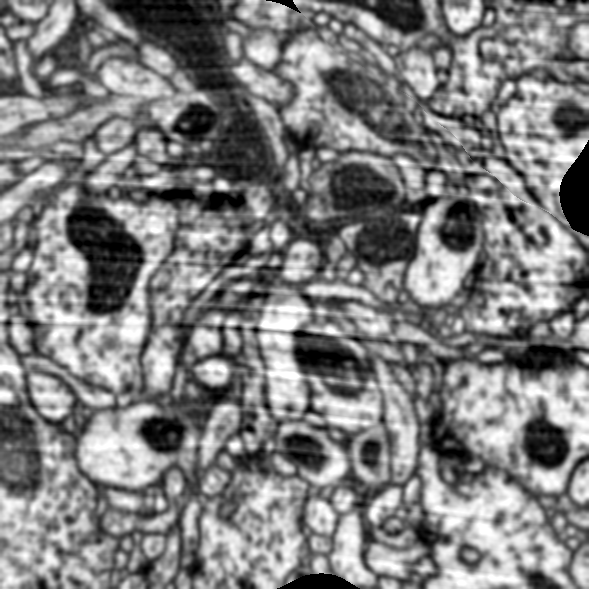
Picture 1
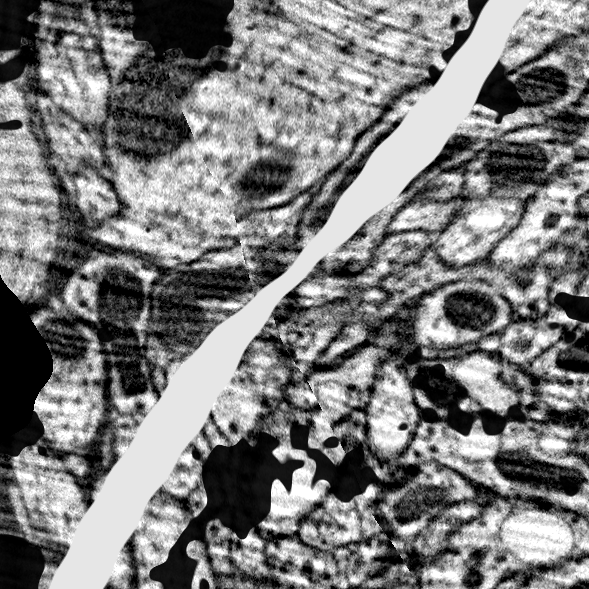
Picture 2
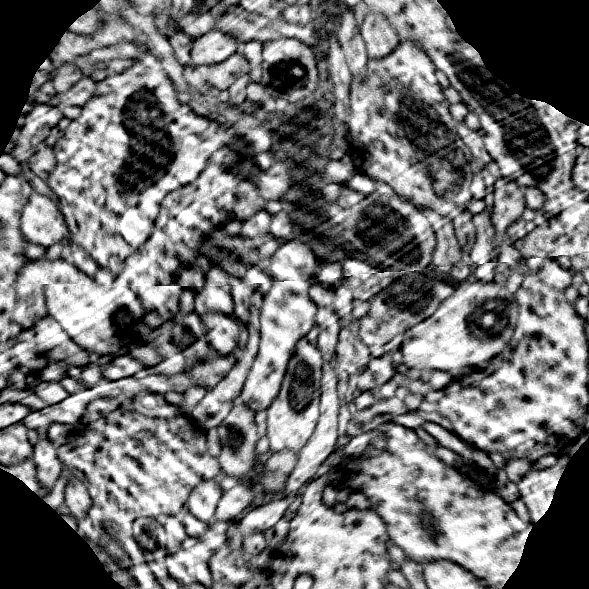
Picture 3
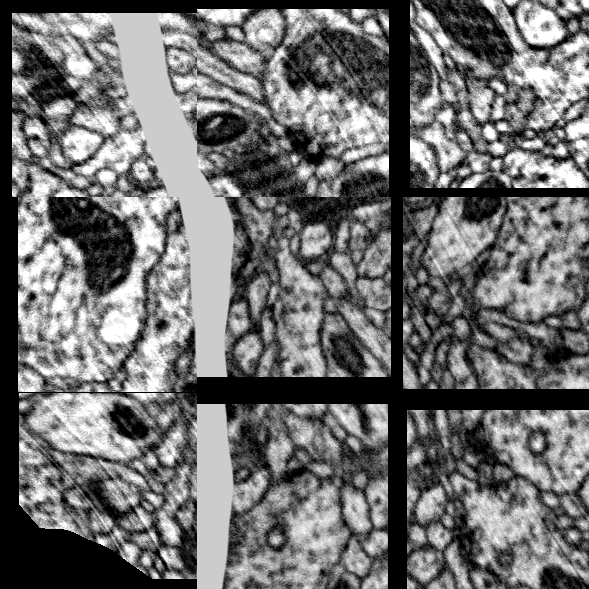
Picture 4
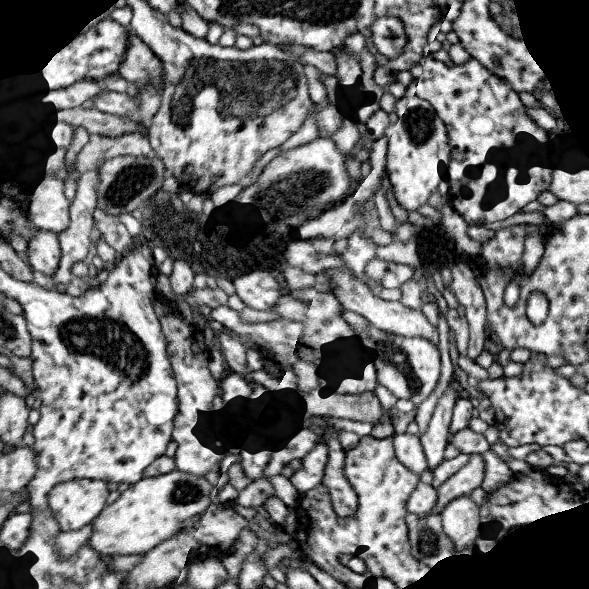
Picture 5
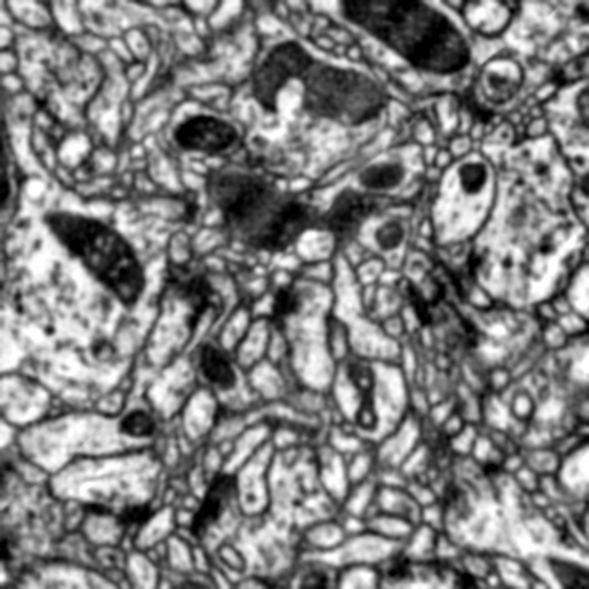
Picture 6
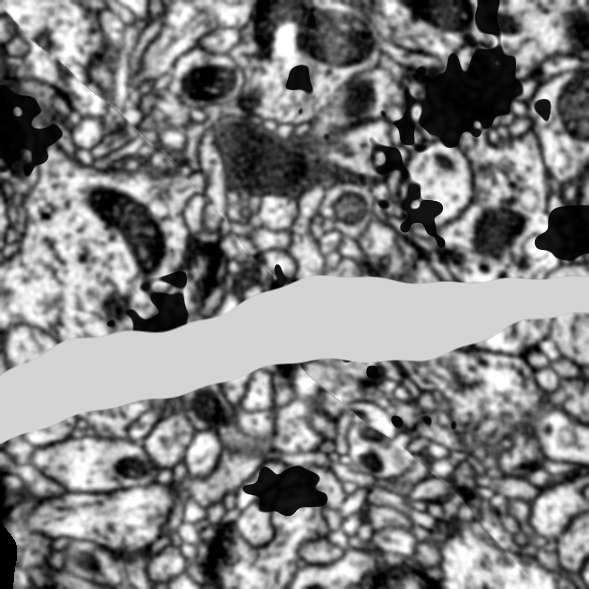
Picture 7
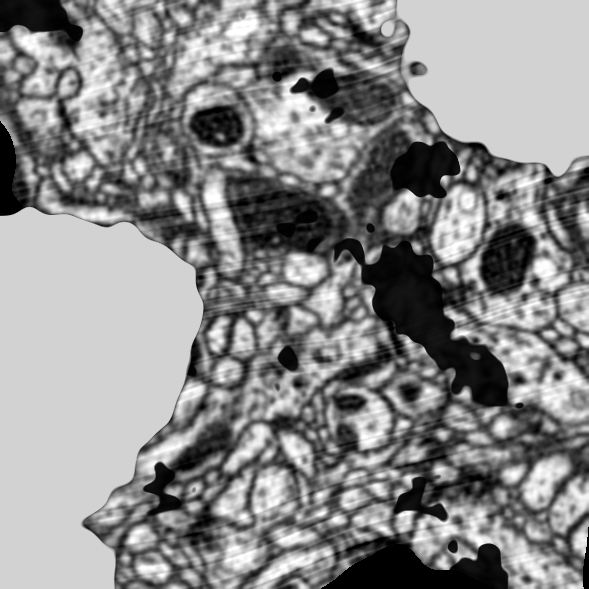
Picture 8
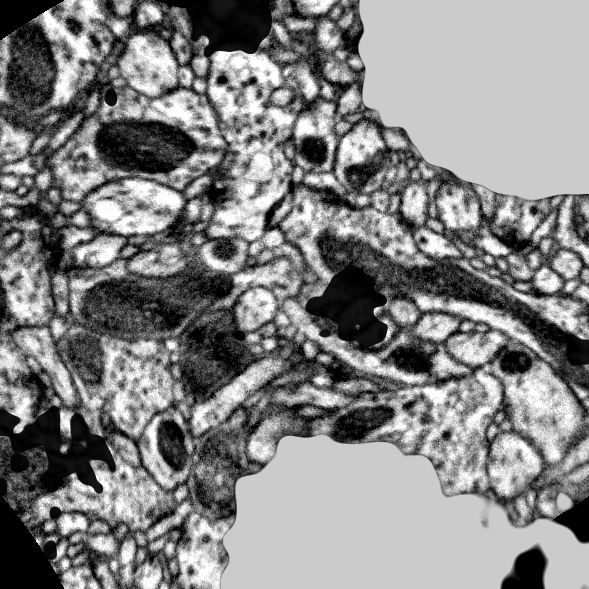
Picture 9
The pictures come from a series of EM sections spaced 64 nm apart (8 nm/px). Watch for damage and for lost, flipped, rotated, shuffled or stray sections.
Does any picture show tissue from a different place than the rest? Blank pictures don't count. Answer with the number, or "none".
2

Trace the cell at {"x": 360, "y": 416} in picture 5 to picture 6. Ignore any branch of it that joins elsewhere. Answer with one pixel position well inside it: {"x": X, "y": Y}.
{"x": 265, "y": 377}

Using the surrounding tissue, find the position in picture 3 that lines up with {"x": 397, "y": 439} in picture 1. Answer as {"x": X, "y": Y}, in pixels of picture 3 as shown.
{"x": 307, "y": 459}

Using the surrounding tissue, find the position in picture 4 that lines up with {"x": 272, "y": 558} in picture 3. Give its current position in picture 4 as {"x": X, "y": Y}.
{"x": 464, "y": 542}

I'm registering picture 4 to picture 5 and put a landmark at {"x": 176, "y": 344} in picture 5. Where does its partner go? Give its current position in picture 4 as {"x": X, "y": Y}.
{"x": 172, "y": 271}

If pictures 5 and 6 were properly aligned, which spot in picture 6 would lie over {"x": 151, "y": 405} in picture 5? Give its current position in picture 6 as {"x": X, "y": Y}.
{"x": 117, "y": 332}

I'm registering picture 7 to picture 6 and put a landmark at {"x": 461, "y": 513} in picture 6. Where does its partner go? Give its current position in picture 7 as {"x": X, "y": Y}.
{"x": 459, "y": 546}

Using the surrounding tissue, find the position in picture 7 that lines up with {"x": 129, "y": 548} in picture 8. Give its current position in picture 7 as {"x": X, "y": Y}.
{"x": 163, "y": 570}

